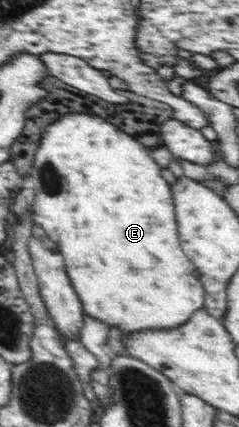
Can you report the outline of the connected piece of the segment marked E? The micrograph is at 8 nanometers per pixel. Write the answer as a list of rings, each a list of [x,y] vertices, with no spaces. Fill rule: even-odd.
[[[67,113],[59,121],[54,121],[47,129],[42,131],[39,147],[34,155],[31,169],[28,171],[25,187],[32,188],[35,199],[32,202],[33,220],[39,224],[46,235],[55,242],[56,247],[64,257],[64,264],[69,280],[77,292],[77,297],[83,304],[84,313],[101,321],[108,329],[117,327],[126,337],[133,332],[147,331],[147,329],[177,329],[179,325],[187,323],[191,315],[204,306],[205,289],[200,278],[195,277],[195,266],[183,253],[179,242],[174,203],[170,185],[161,176],[161,168],[151,157],[151,150],[140,144],[137,139],[123,131],[119,131],[115,125],[109,125],[109,121],[89,115],[89,113]]]

